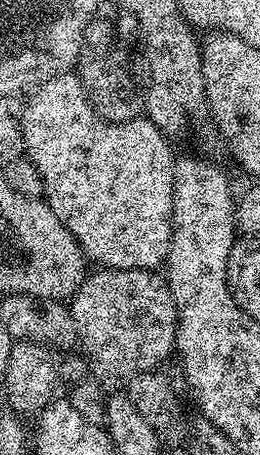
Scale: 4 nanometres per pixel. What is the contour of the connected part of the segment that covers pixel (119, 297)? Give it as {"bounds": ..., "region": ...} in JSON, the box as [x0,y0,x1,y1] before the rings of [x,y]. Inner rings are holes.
{"bounds":[68,268,178,378],"region":[[[148,268],[94,271],[68,300],[74,331],[86,347],[85,355],[104,371],[123,378],[161,369],[175,351],[178,339],[178,315],[165,275]]]}

